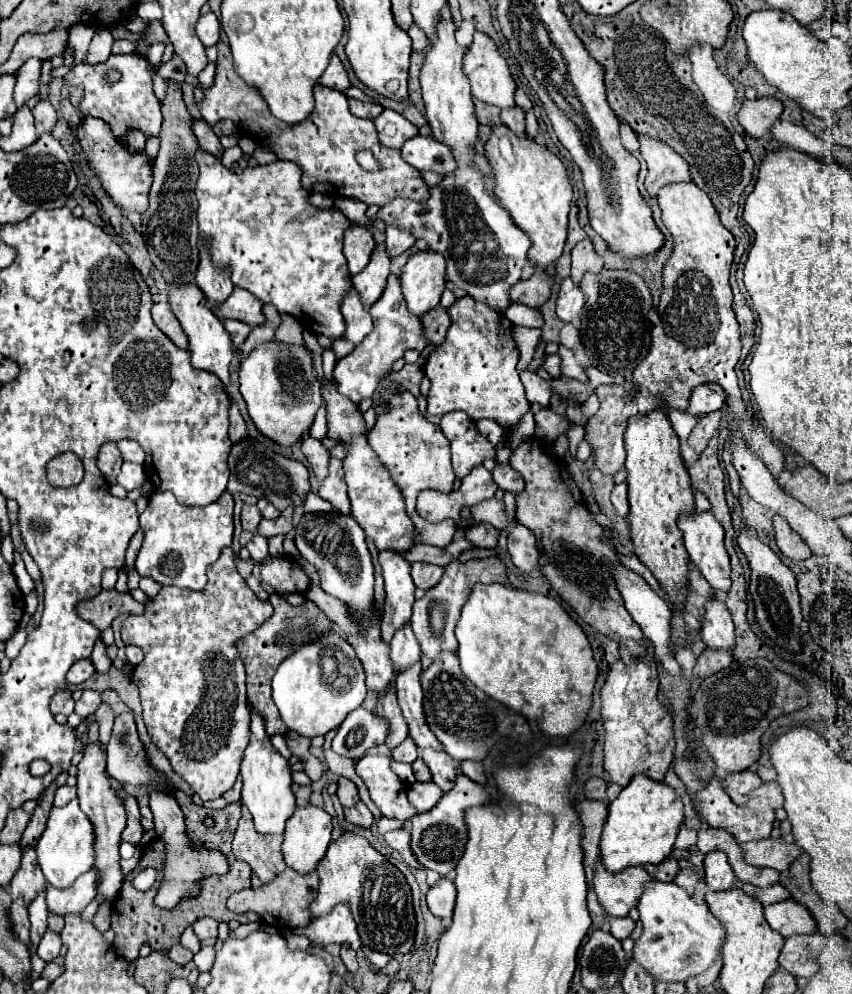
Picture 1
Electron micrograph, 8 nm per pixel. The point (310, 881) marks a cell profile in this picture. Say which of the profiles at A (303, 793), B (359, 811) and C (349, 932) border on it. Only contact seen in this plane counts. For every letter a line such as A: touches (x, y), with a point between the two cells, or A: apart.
A: apart
B: apart
C: touches (302, 926)

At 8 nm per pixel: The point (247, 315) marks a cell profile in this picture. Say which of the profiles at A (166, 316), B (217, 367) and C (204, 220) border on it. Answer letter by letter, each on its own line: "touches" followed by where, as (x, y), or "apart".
A: apart
B: touches (215, 314)
C: touches (251, 293)

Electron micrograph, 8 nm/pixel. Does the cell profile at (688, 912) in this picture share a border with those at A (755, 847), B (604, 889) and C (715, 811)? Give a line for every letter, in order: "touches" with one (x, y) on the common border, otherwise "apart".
A: apart
B: touches (642, 892)
C: apart

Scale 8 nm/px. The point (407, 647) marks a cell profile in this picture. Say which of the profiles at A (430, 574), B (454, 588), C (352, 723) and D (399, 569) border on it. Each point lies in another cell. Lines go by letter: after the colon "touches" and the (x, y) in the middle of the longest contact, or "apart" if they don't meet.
A: apart
B: touches (416, 638)
C: apart
D: touches (397, 630)

